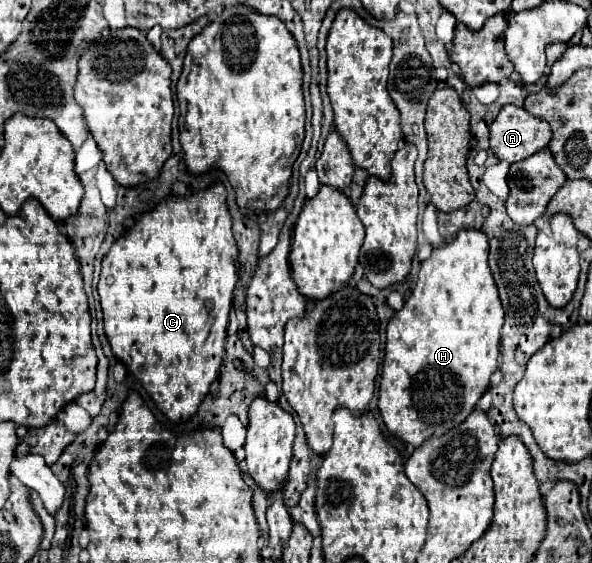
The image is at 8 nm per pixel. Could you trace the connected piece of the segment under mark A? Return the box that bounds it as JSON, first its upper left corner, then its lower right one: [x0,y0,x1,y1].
[490,105,550,163]

